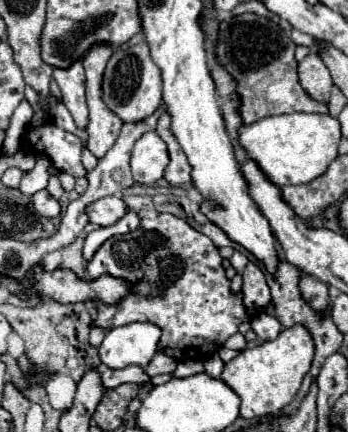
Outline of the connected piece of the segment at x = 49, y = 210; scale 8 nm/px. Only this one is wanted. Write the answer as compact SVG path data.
M43 189L43 191L35 193L31 199L33 199L35 209L37 209L43 217L49 217L49 219L59 217L59 213L61 213L61 205L59 205L59 201L57 201L57 199L53 199L53 197L49 195L49 191L47 191L47 189Z

